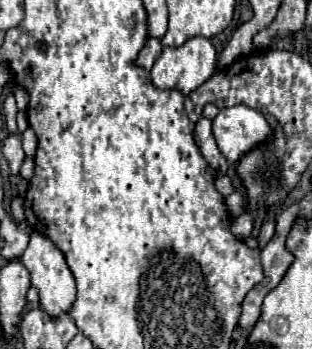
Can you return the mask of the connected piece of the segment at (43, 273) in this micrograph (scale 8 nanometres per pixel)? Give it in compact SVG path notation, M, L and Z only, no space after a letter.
M32 233L30 243L28 243L24 255L20 257L20 261L30 271L32 285L40 293L40 307L50 317L58 317L60 313L68 313L76 301L76 285L74 285L74 275L70 273L64 255L54 247L54 243L46 235Z

